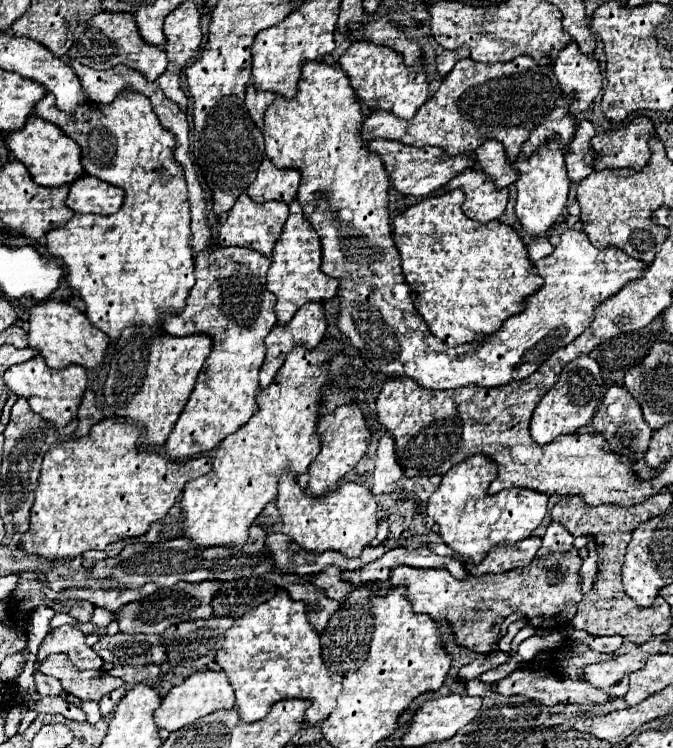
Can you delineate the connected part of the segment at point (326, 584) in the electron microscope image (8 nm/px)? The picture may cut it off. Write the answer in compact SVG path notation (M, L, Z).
M330 566L324 572L314 574L312 584L316 588L320 588L326 596L330 596L334 600L340 600L340 602L344 602L346 596L354 590L354 586L348 580L342 578L342 568L336 568L336 566Z

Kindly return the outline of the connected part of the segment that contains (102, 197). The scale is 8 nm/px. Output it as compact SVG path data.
M88 174L70 184L70 194L66 200L68 208L78 214L92 212L102 216L114 214L122 206L122 202L124 202L122 188L92 178Z

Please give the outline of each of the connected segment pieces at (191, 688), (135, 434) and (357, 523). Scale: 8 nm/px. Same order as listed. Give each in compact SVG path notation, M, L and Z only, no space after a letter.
M222 670L212 672L194 672L192 676L188 676L182 684L174 686L162 700L162 706L154 712L154 722L158 724L158 728L166 728L170 732L192 724L194 720L212 714L216 710L230 710L234 708L234 690L226 678L226 674Z
M102 420L90 430L88 436L80 440L56 442L46 452L36 488L36 500L30 512L30 530L22 536L20 548L28 554L40 554L48 560L70 560L84 554L86 550L104 550L112 542L142 536L152 522L166 516L188 480L204 476L210 470L210 456L196 456L188 458L186 462L172 462L156 450L142 448L140 432L134 424Z
M286 470L278 484L282 532L292 536L298 546L316 554L338 550L348 558L360 556L360 552L376 538L376 508L374 494L356 482L346 482L324 496L312 496L298 486L298 476Z

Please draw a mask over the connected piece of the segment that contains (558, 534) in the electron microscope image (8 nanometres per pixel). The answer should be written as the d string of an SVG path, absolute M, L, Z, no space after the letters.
M552 522L542 538L542 546L540 546L538 556L546 556L552 552L568 552L572 548L572 542L574 542L574 536L562 524Z

